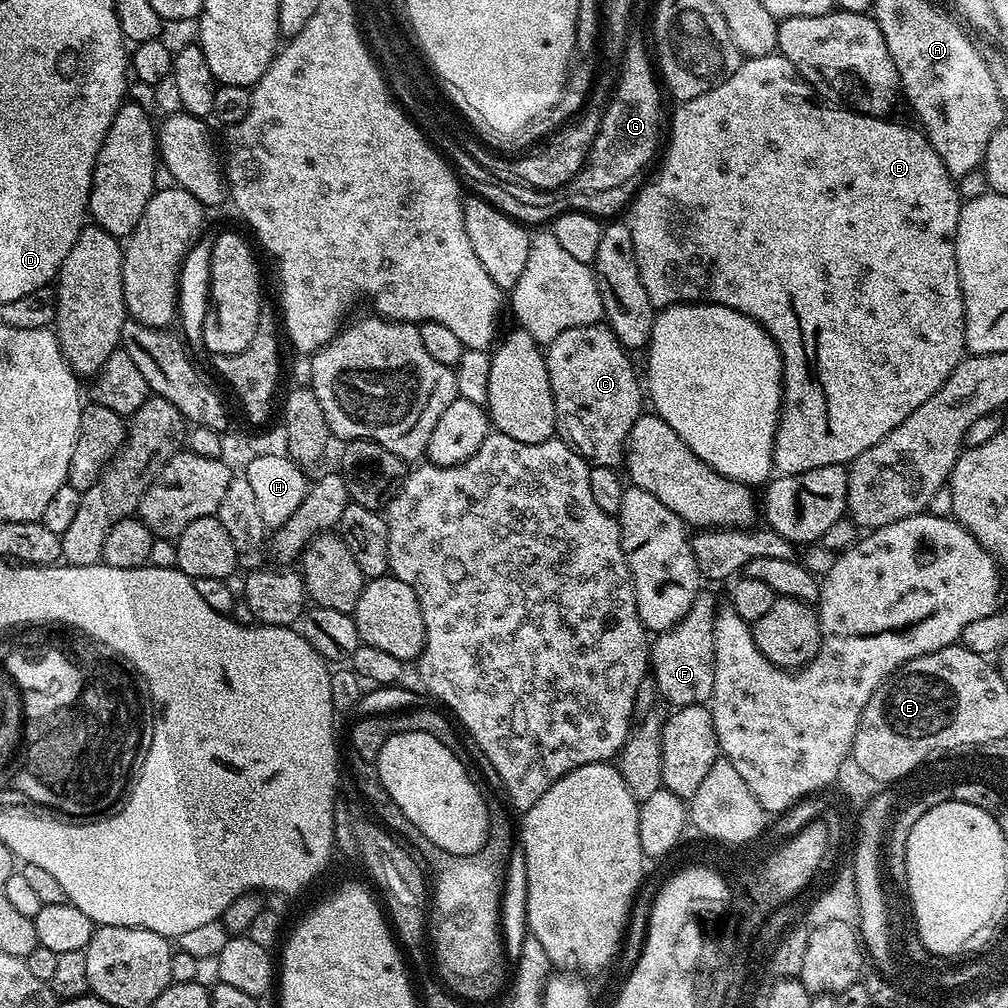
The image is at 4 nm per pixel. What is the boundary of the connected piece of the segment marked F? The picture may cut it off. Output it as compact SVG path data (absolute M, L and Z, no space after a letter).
M696 600L690 610L669 632L661 632L650 644L650 676L656 679L656 688L672 703L673 709L707 705L714 690L714 624L708 624L708 600Z

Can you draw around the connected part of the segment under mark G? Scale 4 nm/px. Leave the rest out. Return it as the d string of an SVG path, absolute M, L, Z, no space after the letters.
M639 22L633 23L631 27L629 27L628 44L624 47L622 59L624 59L624 65L622 65L620 68L620 81L618 81L616 84L616 93L613 94L612 101L609 102L608 108L606 104L606 107L603 109L600 117L600 129L594 138L592 148L588 152L588 161L586 161L584 164L584 169L577 174L580 177L580 188L584 189L585 192L605 192L606 190L614 190L614 186L622 186L622 182L626 182L627 180L636 180L637 177L639 177L639 172L651 162L652 155L654 155L656 152L656 147L658 147L659 144L661 147L662 144L662 136L660 140L660 90L662 92L662 88L658 83L657 73L654 71L654 60L650 55L649 41L644 41L644 28L639 24Z

